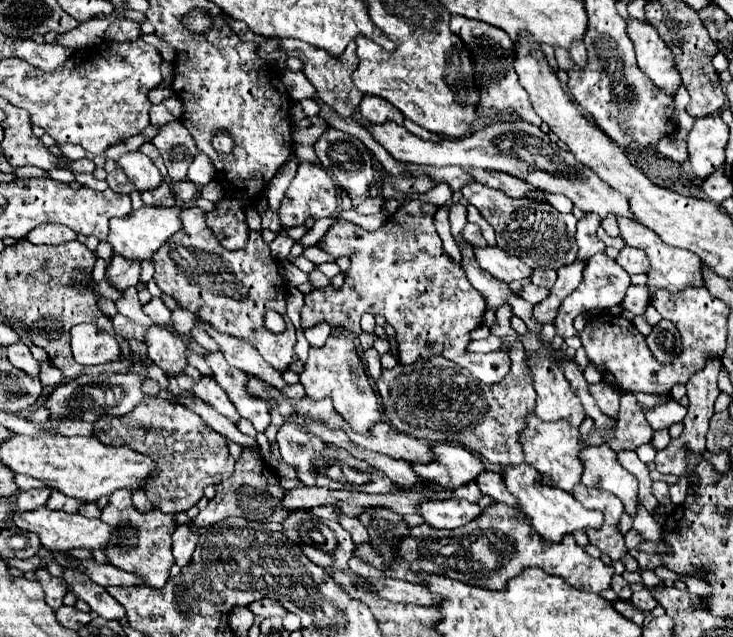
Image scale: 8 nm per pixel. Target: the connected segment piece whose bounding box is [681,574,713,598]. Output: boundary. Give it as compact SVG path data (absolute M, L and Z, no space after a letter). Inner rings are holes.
M686 574L681 575L681 580L687 585L689 592L696 594L701 598L708 598L713 594L709 584L701 579Z

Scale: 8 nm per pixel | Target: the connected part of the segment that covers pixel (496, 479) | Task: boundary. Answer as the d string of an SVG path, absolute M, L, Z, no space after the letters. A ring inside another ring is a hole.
M484 472L482 476L478 476L476 484L492 500L498 500L498 502L508 504L512 508L518 508L518 500L506 490L506 484L504 484L504 480L502 480L500 474L496 474L496 472Z

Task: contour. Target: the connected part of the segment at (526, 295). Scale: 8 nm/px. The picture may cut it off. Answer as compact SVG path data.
M526 284L518 290L518 296L522 296L524 300L536 304L536 302L542 302L550 292L546 288L540 288L540 286L534 286L534 284Z

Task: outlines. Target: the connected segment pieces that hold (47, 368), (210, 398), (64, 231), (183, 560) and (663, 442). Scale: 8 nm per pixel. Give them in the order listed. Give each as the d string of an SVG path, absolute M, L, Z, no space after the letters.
M44 360L40 362L40 382L44 386L56 386L62 382L62 372L58 372L50 360Z
M202 378L196 388L192 390L200 400L204 400L208 406L212 406L216 412L220 412L222 416L226 416L228 420L232 420L234 424L240 420L238 410L234 408L234 404L230 404L230 400L226 400L226 392L222 392L222 388L218 388L218 384L212 378Z
M42 224L28 234L28 240L32 244L58 246L58 244L64 244L68 240L76 240L76 232L66 228L66 226L60 226L60 224Z
M182 524L174 530L174 534L172 534L172 552L174 552L176 564L180 568L190 562L192 552L196 548L196 542L198 542L198 534L188 524Z
M662 428L662 430L656 430L656 432L654 432L654 438L652 438L652 446L654 446L656 450L662 450L662 448L666 448L666 446L668 446L668 442L670 442L670 434L668 434L668 428Z

